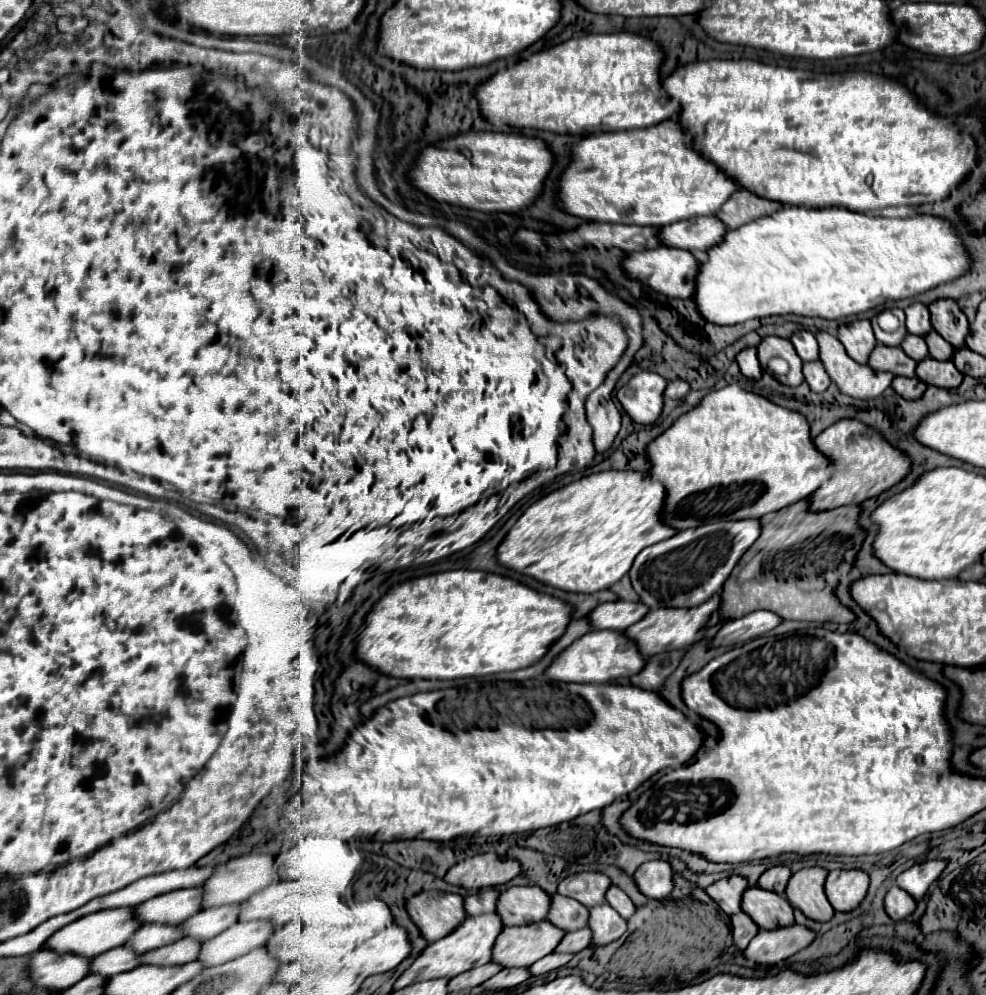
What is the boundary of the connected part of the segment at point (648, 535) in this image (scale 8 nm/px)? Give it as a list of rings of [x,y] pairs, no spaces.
[[[602,471],[582,477],[580,481],[548,493],[546,497],[532,503],[524,513],[520,513],[520,517],[496,547],[496,561],[560,591],[596,593],[608,589],[628,573],[634,557],[644,547],[676,533],[676,529],[666,527],[660,519],[662,501],[664,487],[650,481],[642,471]]]

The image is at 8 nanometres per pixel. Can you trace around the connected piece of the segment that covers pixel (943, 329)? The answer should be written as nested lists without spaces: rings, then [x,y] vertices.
[[[938,299],[928,305],[932,329],[938,331],[954,349],[964,347],[964,339],[968,335],[968,319],[952,299]]]

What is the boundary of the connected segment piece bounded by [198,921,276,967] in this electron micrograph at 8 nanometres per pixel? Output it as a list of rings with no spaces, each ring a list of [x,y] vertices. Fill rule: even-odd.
[[[248,921],[234,923],[230,929],[222,931],[218,937],[202,943],[202,957],[198,957],[206,967],[222,965],[234,957],[246,955],[250,949],[262,947],[274,933],[274,925],[268,921]]]

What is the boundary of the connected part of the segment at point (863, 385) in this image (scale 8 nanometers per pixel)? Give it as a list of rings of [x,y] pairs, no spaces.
[[[818,331],[816,335],[820,361],[832,383],[840,393],[854,399],[876,399],[884,389],[890,387],[894,375],[874,371],[868,365],[858,365],[848,357],[842,343],[834,335]]]

